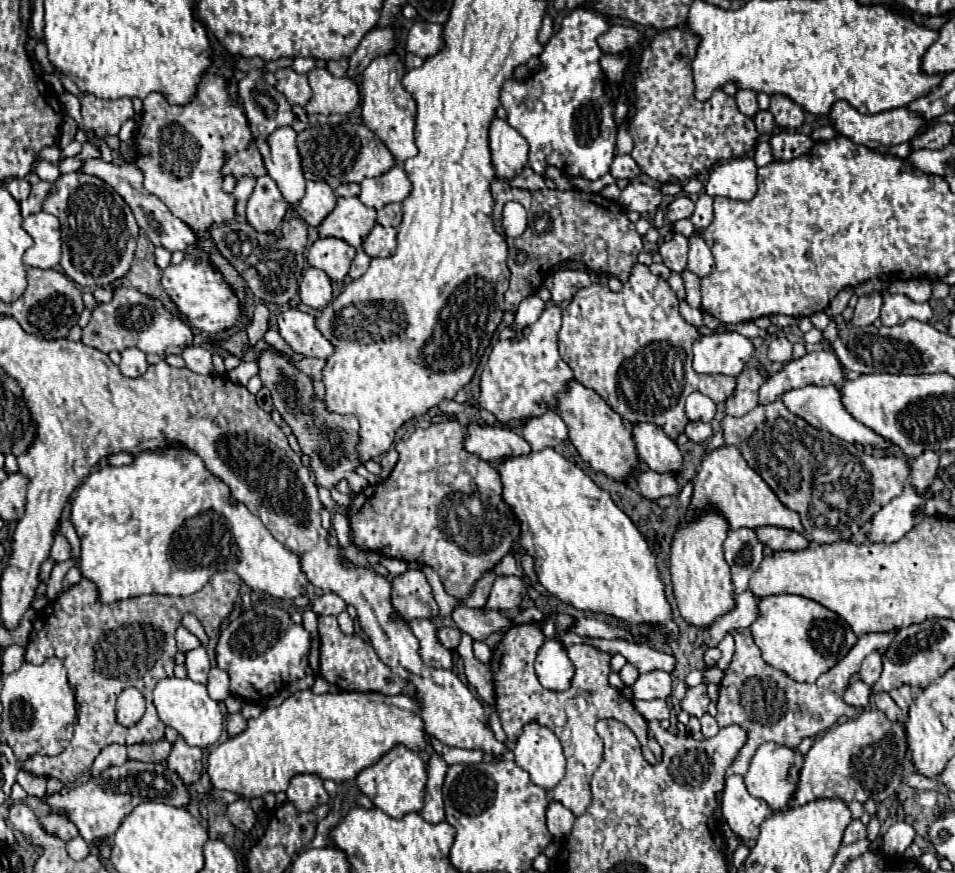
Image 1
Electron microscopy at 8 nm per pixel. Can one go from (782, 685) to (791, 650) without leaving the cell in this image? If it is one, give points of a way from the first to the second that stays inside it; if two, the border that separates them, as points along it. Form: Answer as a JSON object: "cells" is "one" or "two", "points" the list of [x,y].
{"cells":"two","points":[[754,638],[762,658],[768,664],[774,666],[774,668],[779,668],[782,672],[785,672],[796,682],[814,683],[827,672]]}

